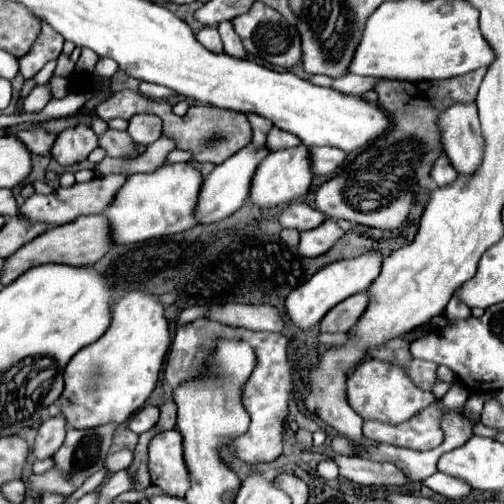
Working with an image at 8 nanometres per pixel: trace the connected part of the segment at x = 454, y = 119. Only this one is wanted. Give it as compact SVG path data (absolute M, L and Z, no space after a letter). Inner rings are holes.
M475 101L447 107L437 119L437 125L441 129L443 149L457 173L475 173L483 155L483 135Z

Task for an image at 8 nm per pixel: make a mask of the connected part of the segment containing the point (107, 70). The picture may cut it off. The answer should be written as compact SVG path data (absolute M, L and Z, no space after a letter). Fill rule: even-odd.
M99 59L97 67L95 67L95 73L101 75L101 77L113 77L117 73L117 63L113 59Z

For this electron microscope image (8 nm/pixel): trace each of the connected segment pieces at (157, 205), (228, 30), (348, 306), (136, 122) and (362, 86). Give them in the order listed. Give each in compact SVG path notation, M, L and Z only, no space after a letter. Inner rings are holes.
M169 163L153 173L129 175L127 183L113 199L113 205L105 211L105 217L109 217L109 223L113 225L113 243L129 245L161 235L181 233L197 225L195 211L201 185L203 175L191 163Z
M223 21L217 29L219 29L221 41L223 41L223 53L227 53L231 57L247 57L247 51L245 51L241 39L237 37L237 33L233 31L229 21Z
M357 293L353 297L347 297L345 301L337 303L323 319L321 319L321 333L349 333L359 317L365 313L369 305L369 295Z
M135 115L129 119L129 135L139 145L151 145L163 135L163 121L157 115Z
M343 75L333 81L333 89L341 93L357 93L357 91L371 91L381 79L377 77L361 77L361 75Z

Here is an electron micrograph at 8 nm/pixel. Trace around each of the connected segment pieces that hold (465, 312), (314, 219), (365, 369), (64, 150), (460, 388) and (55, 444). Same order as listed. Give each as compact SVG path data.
M453 295L451 301L449 301L449 305L447 305L447 309L445 309L445 315L449 319L465 319L465 317L471 315L471 309L457 295Z
M293 203L289 205L289 209L285 213L281 213L281 225L287 229L297 229L301 231L309 231L319 227L325 221L325 213L305 205L305 203Z
M365 359L347 379L347 395L349 405L363 417L373 421L385 421L391 425L409 421L413 413L419 413L423 407L429 406L435 401L431 392L421 391L411 383L407 373L391 363L379 361L379 359Z
M79 123L59 133L51 155L61 165L75 165L87 159L87 155L99 146L98 137L91 127Z
M459 383L459 385L451 385L451 389L445 393L441 401L447 409L459 409L467 401L467 397L469 397L469 389Z
M63 415L47 419L39 427L39 433L37 433L37 439L35 439L35 445L33 445L33 455L37 459L51 457L61 447L65 433L67 433L67 421L65 421Z

